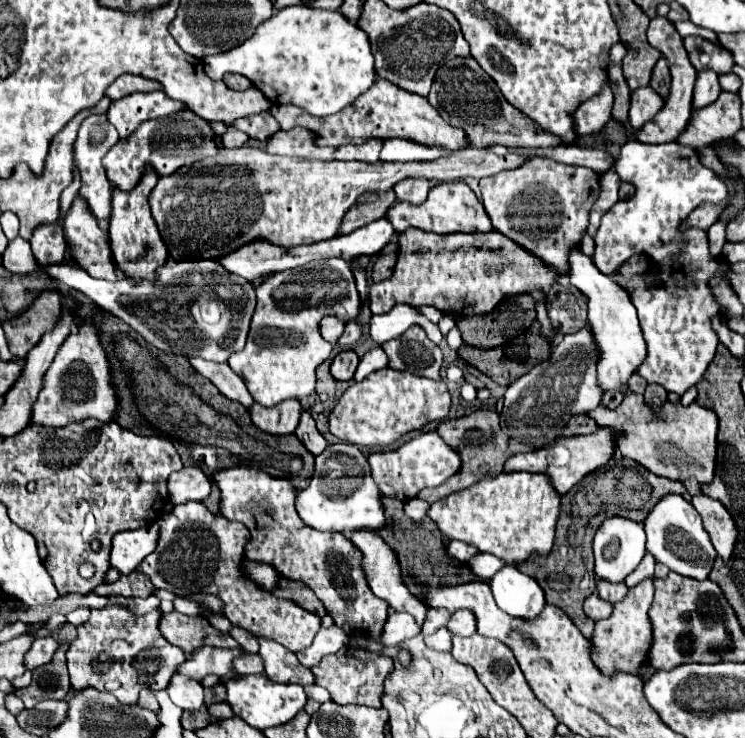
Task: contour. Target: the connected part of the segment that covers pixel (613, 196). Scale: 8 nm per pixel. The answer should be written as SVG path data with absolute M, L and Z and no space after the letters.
M607 171L607 173L601 175L601 195L595 201L589 215L587 233L591 237L594 237L597 232L601 215L619 201L619 185L621 185L621 179L619 179L619 175L615 171Z

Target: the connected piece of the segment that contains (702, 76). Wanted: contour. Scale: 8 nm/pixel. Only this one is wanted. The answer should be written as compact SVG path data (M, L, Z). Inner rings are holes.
M699 71L697 73L697 79L695 79L695 89L693 89L693 103L691 107L693 109L701 109L705 105L711 105L717 101L721 93L721 87L719 87L719 75L715 71Z

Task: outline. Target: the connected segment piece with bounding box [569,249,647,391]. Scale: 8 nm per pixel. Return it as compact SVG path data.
M581 249L571 251L569 265L571 265L569 283L573 287L577 287L587 297L587 303L589 303L589 325L593 329L597 347L601 351L601 359L597 365L599 383L601 383L603 391L625 389L627 379L643 363L645 353L647 353L645 339L641 335L641 327L639 327L639 319L637 319L637 311L627 295L627 291L623 291L617 283L613 283L613 279L609 279L601 271L597 271L591 257L583 255Z

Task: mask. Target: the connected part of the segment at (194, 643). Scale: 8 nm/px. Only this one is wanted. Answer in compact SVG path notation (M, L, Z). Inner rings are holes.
M177 611L163 615L159 629L169 643L181 647L187 655L193 653L197 647L205 647L205 645L223 647L223 649L237 649L239 647L239 643L229 633L217 631L205 619L187 617Z

